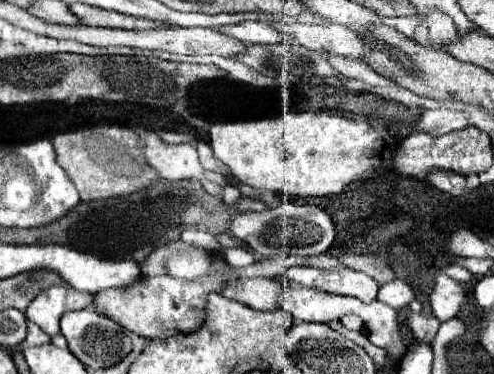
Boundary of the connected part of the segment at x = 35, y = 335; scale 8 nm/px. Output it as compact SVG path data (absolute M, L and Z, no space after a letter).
M29 323L27 327L29 327L29 331L27 331L27 339L25 339L25 343L27 343L29 347L51 343L51 337L49 337L45 331L41 331L35 323Z

